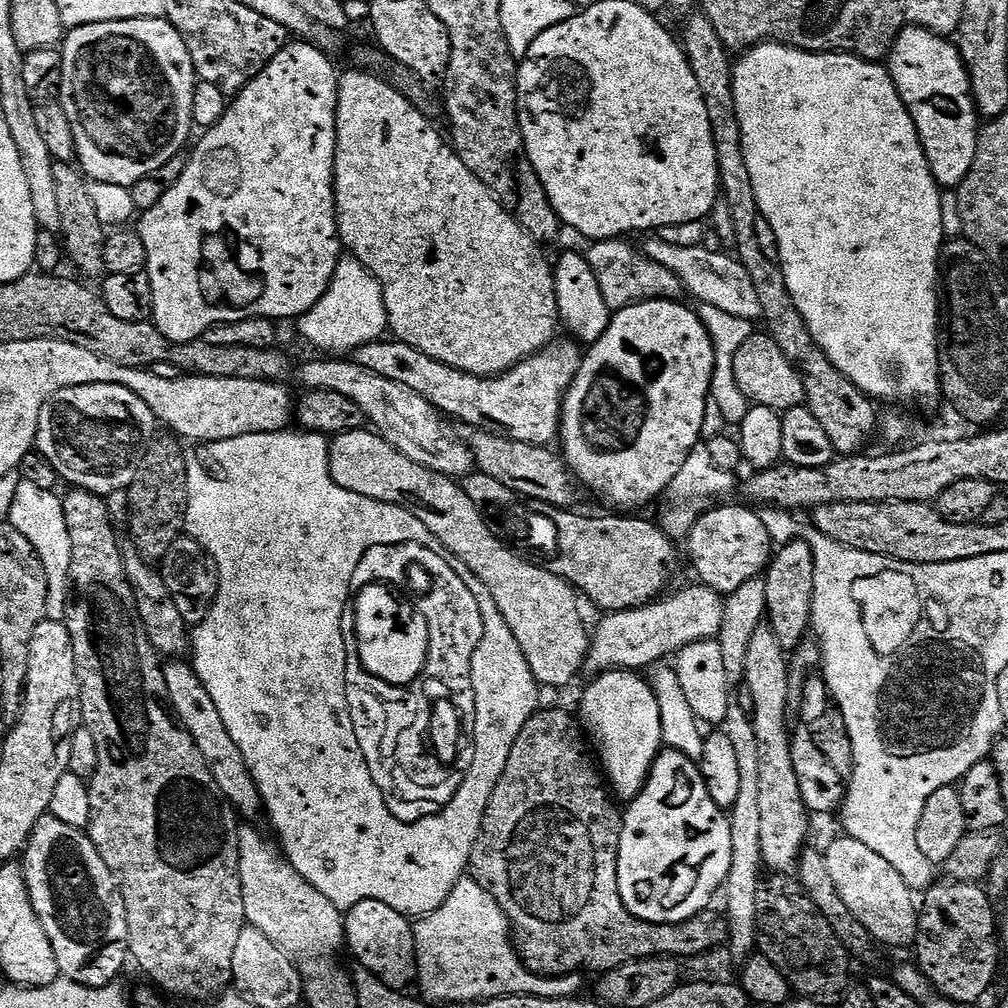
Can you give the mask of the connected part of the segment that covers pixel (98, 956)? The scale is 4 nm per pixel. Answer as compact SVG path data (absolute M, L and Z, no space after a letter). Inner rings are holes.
M51 814L43 816L34 826L28 846L22 853L22 867L34 914L38 914L42 930L46 930L46 938L50 938L50 946L54 946L54 958L58 958L61 977L91 988L113 983L119 977L116 975L123 970L124 963L130 960L126 902L116 883L116 876L110 866L102 862L102 854L98 854L87 831L66 826L66 822L58 822L58 818Z

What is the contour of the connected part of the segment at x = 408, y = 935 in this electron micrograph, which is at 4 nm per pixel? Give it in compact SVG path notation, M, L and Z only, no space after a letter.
M358 902L358 906L347 909L344 918L344 938L347 951L352 951L355 963L370 970L387 988L395 992L404 992L417 983L416 943L414 942L414 924L411 919L398 910L390 910L386 902Z

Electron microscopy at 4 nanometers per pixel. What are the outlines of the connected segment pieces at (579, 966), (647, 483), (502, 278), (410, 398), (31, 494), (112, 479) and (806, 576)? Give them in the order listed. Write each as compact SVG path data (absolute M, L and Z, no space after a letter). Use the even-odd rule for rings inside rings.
M544 708L530 717L526 726L522 726L522 734L514 742L510 750L510 758L506 762L506 770L502 770L502 778L498 778L498 786L494 786L494 794L490 794L490 802L486 806L486 814L482 818L482 826L478 838L474 842L474 850L468 859L467 875L472 877L482 890L486 890L502 906L508 923L512 925L512 935L521 962L534 974L539 976L570 976L583 973L583 968L589 968L595 974L607 974L623 964L635 960L652 960L655 956L681 958L680 956L700 956L711 948L727 945L728 921L718 911L705 910L694 918L683 920L677 924L651 924L639 920L622 902L622 894L618 890L618 850L620 849L620 825L622 823L621 809L616 809L613 797L606 787L605 777L590 751L589 741L577 717L560 708Z
M647 300L641 304L631 304L621 312L611 317L605 333L597 341L590 344L584 352L584 361L570 386L570 390L564 396L564 409L560 415L560 434L558 448L562 453L562 459L573 476L585 489L589 488L596 496L601 496L608 504L617 504L620 510L636 510L632 508L644 508L655 496L660 496L669 491L678 474L682 470L682 462L686 462L689 454L701 443L700 431L704 428L704 415L710 412L710 393L712 390L712 375L714 374L714 362L716 351L712 345L710 334L706 326L700 321L699 311L690 309L680 300Z
M353 70L340 76L338 90L338 106L336 107L336 228L340 232L340 243L343 251L353 256L382 286L382 298L386 302L388 327L391 335L403 344L414 346L414 350L422 350L422 354L430 354L438 362L446 366L454 366L463 372L475 376L498 376L510 371L514 365L521 364L530 356L535 356L541 348L553 343L557 335L556 326L561 323L558 298L555 297L555 278L553 265L544 257L545 249L514 222L514 218L490 194L470 170L466 170L466 162L458 158L456 149L447 139L440 137L440 132L407 100L399 87L393 86L387 79L368 70Z
M328 358L332 360L308 360L296 372L296 380L301 389L317 392L332 390L334 394L343 394L358 406L364 419L379 435L391 442L398 451L406 454L410 462L426 466L431 472L443 476L463 478L473 471L472 452L464 443L461 433L451 428L453 425L422 394L410 390L410 386L401 386L358 366L352 358Z
M21 479L17 492L14 493L14 506L10 506L7 523L14 526L14 530L26 534L30 538L30 546L42 558L42 566L46 570L48 583L48 597L46 598L47 619L63 621L64 610L68 606L68 575L70 574L70 558L72 557L72 543L70 530L66 526L63 499L53 490L41 490Z
M83 384L82 386L74 386L73 388L54 393L47 404L42 406L42 414L38 418L38 434L36 435L34 448L35 451L46 458L46 462L50 462L50 466L54 466L57 477L63 483L65 480L68 486L72 488L81 488L87 492L92 492L95 496L108 498L111 497L111 492L123 493L134 482L134 474L138 474L138 466L157 432L158 421L156 415L150 410L150 406L146 406L146 402L142 402L142 398L138 398L138 394L126 390L126 386L118 386L117 384Z
M807 539L792 540L775 549L764 578L766 584L766 624L774 630L774 638L782 642L785 650L794 650L805 643L812 623L814 598L814 554Z

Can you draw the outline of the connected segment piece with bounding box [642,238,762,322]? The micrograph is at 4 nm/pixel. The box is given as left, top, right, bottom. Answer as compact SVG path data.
M659 238L648 240L642 244L644 255L649 256L658 266L666 266L666 270L678 274L684 284L684 291L696 302L706 306L714 306L725 314L734 314L734 318L746 318L756 322L762 317L762 302L758 302L758 294L754 290L754 282L750 282L750 274L740 265L735 255L727 251L711 252L699 243L686 246L674 246Z

